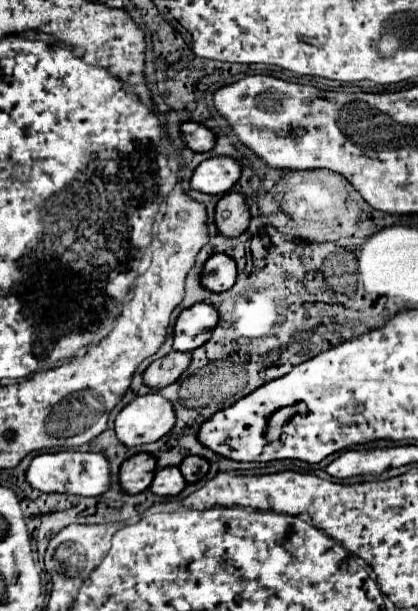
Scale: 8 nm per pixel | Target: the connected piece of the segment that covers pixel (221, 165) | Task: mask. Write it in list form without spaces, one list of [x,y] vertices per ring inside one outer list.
[[[217,156],[201,162],[193,176],[191,176],[191,188],[205,194],[225,194],[231,190],[231,186],[239,180],[241,166],[233,158]]]

